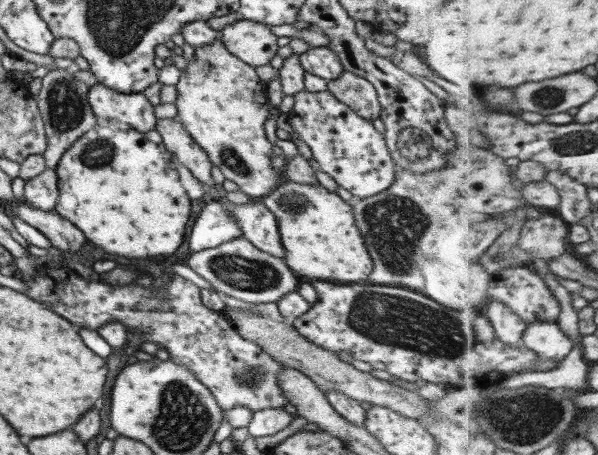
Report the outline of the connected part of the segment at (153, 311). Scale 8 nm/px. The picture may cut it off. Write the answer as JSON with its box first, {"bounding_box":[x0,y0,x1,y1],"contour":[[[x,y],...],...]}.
{"bounding_box":[17,266,288,412],"contour":[[[43,266],[35,268],[33,275],[23,277],[17,276],[21,282],[27,286],[25,294],[33,300],[41,303],[48,310],[53,310],[55,314],[65,318],[76,328],[85,327],[95,331],[107,321],[120,322],[126,329],[139,334],[144,342],[154,342],[159,344],[169,353],[169,361],[173,361],[179,366],[184,366],[199,380],[203,386],[210,390],[217,406],[224,412],[234,406],[244,406],[249,410],[263,410],[266,408],[283,409],[288,400],[284,397],[277,383],[277,372],[280,365],[270,357],[264,350],[261,350],[254,342],[241,338],[234,326],[222,313],[207,309],[200,302],[200,288],[197,285],[183,280],[179,276],[169,277],[169,282],[163,287],[163,291],[151,291],[149,287],[139,287],[129,283],[121,287],[109,286],[108,284],[96,282],[85,282],[84,278],[66,268],[50,268]]]}

